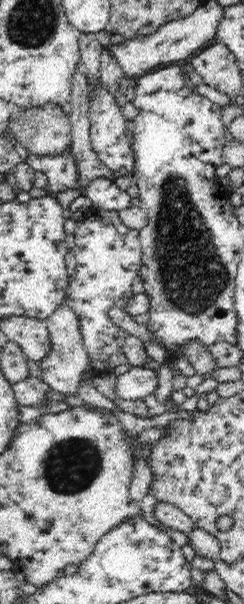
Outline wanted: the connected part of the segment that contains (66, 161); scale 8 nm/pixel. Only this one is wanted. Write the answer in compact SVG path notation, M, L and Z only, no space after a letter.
M70 151L52 156L30 154L28 164L36 171L45 173L48 179L47 190L52 193L74 189L77 183L77 168Z

